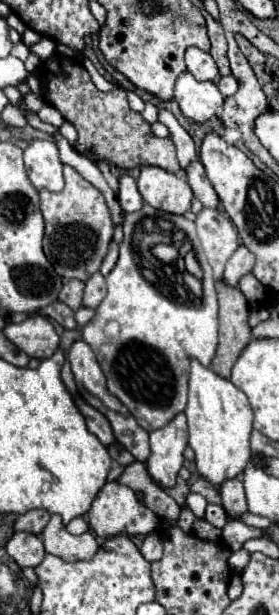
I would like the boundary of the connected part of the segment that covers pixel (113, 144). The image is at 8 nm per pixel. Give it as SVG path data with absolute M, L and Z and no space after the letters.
M58 54L42 60L36 74L46 88L46 102L54 106L64 116L64 120L74 124L78 132L74 148L82 156L90 158L92 162L106 160L110 166L118 166L122 170L132 170L136 166L158 166L174 174L180 172L174 144L168 138L156 138L150 132L150 124L144 122L138 112L130 110L126 102L126 92L122 88L100 92L92 84L84 66Z

